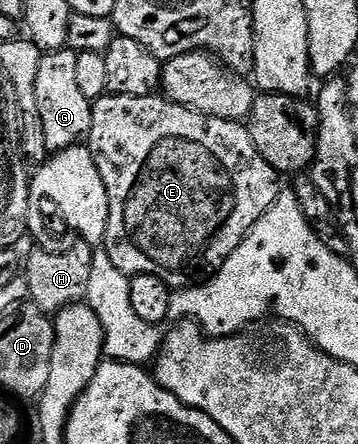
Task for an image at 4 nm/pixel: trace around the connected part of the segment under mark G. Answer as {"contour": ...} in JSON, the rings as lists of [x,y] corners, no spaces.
{"contour":[[[65,46],[48,50],[40,57],[38,82],[34,82],[34,98],[42,122],[44,146],[49,153],[73,148],[87,137],[92,125],[93,101],[81,93],[77,83],[78,55]]]}

